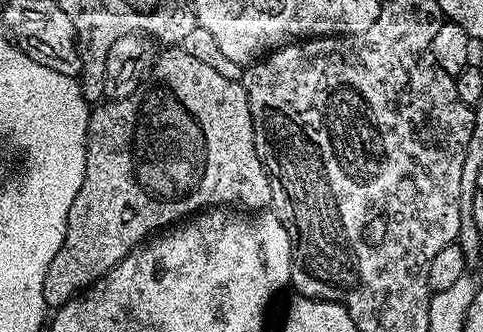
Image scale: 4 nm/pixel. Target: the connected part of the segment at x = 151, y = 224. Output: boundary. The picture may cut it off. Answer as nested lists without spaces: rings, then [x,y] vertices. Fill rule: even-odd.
[[[180,47],[160,51],[161,58],[156,58],[148,70],[148,80],[139,84],[133,94],[106,100],[90,112],[83,187],[79,187],[75,203],[71,203],[63,247],[51,259],[43,279],[43,299],[50,310],[58,310],[72,297],[84,293],[150,235],[190,215],[210,207],[265,211],[273,204],[269,176],[255,151],[253,116],[244,84],[219,75],[219,71],[199,63]]]

